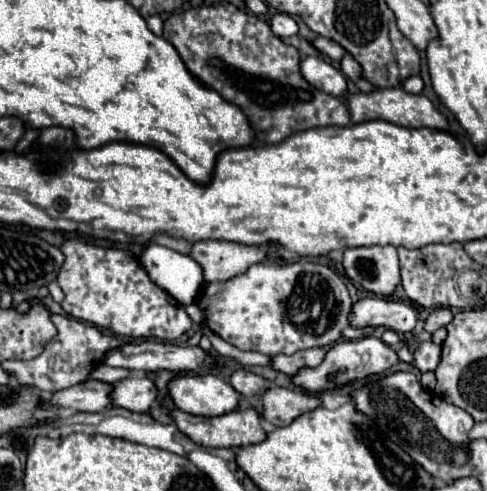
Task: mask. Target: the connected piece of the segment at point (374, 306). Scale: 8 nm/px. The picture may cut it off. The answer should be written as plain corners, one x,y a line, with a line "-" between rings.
359,298
351,312
349,312
349,324
353,328
389,328
395,332
411,332
417,322
417,310
413,306
407,306
397,300
385,300
385,298

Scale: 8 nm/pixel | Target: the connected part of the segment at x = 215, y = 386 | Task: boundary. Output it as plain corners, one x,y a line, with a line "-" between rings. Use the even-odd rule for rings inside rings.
213,374
175,376
167,388
175,406
195,416
221,416
235,410
239,402
231,384

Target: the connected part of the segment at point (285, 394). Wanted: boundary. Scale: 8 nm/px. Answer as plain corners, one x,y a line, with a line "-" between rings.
271,386
261,394
261,418
271,422
273,426
291,424
301,412
309,412
317,406
317,396
287,388

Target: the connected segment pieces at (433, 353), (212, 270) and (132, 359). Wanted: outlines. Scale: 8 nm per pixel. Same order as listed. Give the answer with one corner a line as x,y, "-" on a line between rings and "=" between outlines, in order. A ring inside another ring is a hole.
431,341
422,342
413,353
414,366
421,372
435,372
441,360
441,348
=
221,240
195,242
191,244
189,256
203,268
205,282
229,280
229,276
245,272
245,268
249,268
251,264
267,262
265,250
259,246
245,246
=
157,340
129,342
115,350
109,350
103,364
127,370
159,372
159,370
195,370
201,364
213,364
213,360
199,346
175,346

